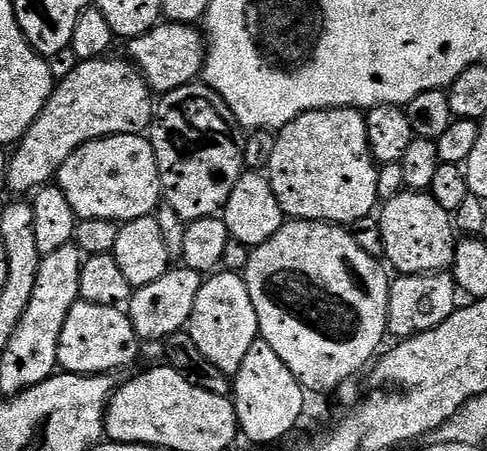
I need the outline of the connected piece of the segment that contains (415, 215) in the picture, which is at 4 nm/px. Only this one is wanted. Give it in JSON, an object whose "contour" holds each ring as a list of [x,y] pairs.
{"contour":[[[405,189],[393,198],[387,199],[383,206],[378,214],[382,244],[384,245],[383,257],[386,262],[388,260],[387,265],[393,271],[396,269],[395,273],[397,275],[438,274],[451,267],[458,241],[458,234],[453,225],[453,215],[446,208],[442,208],[442,204],[438,204],[438,200],[434,200],[431,193]]]}

